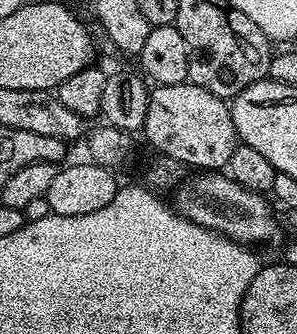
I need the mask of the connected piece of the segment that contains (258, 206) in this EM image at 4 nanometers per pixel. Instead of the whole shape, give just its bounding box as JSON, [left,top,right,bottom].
[175,172,281,248]

